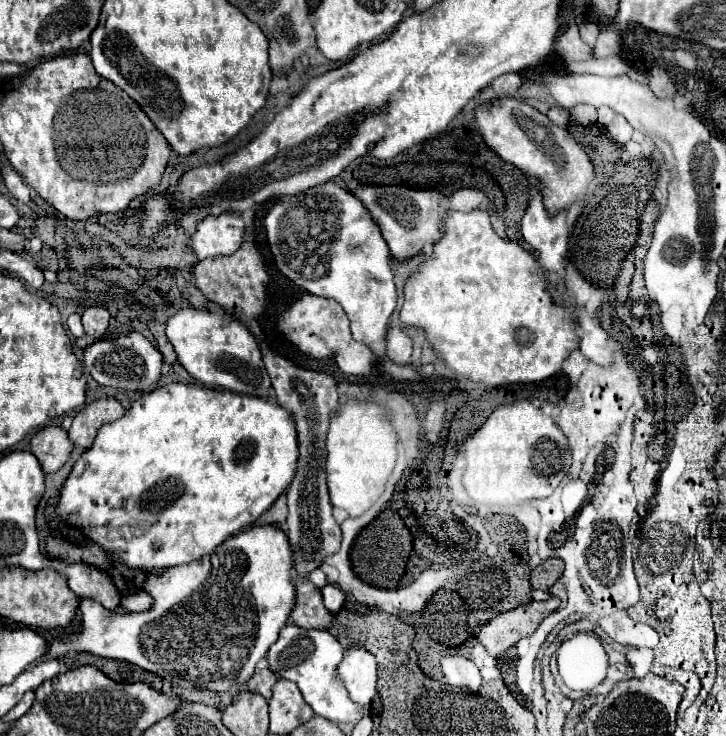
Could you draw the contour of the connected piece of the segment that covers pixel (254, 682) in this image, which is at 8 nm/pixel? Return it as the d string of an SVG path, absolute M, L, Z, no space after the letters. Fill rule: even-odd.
M260 668L252 674L252 678L248 680L248 690L250 692L256 692L256 694L262 694L264 698L270 698L272 694L272 686L276 682L276 674L270 672L268 668Z

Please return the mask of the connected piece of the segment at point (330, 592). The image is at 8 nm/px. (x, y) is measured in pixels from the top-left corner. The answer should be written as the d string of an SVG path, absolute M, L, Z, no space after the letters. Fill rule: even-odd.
M326 584L324 588L322 588L322 598L324 598L324 604L326 604L326 608L330 610L330 612L338 612L340 608L342 608L342 604L344 604L344 592L338 588L338 586L334 586L334 584Z

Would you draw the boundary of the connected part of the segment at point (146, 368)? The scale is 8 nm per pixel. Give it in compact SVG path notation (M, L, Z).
M114 330L84 350L84 368L100 386L114 386L120 390L150 390L160 378L162 354L158 348L134 330Z

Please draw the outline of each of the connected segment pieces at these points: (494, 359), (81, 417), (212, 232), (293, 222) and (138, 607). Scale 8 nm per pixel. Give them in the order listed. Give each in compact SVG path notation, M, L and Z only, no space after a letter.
M484 210L448 212L442 240L432 248L420 272L410 276L404 294L404 306L400 312L402 322L424 328L426 336L432 336L428 338L430 344L444 358L448 368L488 386L542 382L558 374L564 360L580 344L576 314L566 314L562 304L554 304L552 296L546 292L546 280L540 262L520 244L506 242L496 236L490 226L488 212Z
M100 398L96 402L88 404L82 412L78 412L74 416L68 436L74 444L88 450L92 446L98 430L102 428L102 424L114 422L122 416L124 416L124 406L116 398Z
M224 214L218 218L208 218L198 224L196 234L188 240L188 248L198 256L198 260L210 256L230 256L234 254L246 230L246 222L238 214Z
M326 182L320 186L314 186L302 194L282 198L266 216L264 220L266 228L266 242L268 248L274 256L274 262L278 270L304 288L306 292L314 296L324 296L336 300L348 320L350 320L350 330L352 338L366 344L372 348L374 356L384 356L386 352L386 334L388 334L388 322L390 314L394 312L397 304L397 293L392 280L392 270L390 270L390 250L388 244L384 242L380 228L372 220L370 212L364 208L364 204L344 186L336 182Z
M142 590L134 596L124 596L122 598L122 606L130 612L146 612L148 608L152 608L152 598Z

